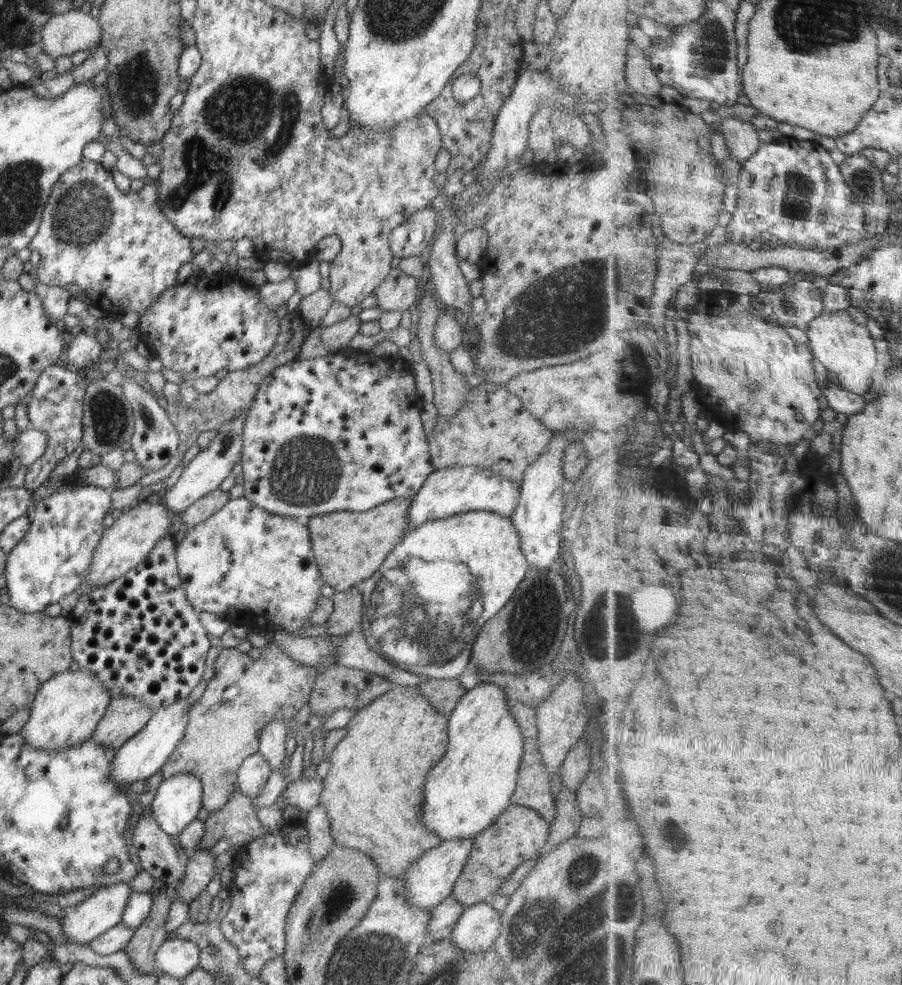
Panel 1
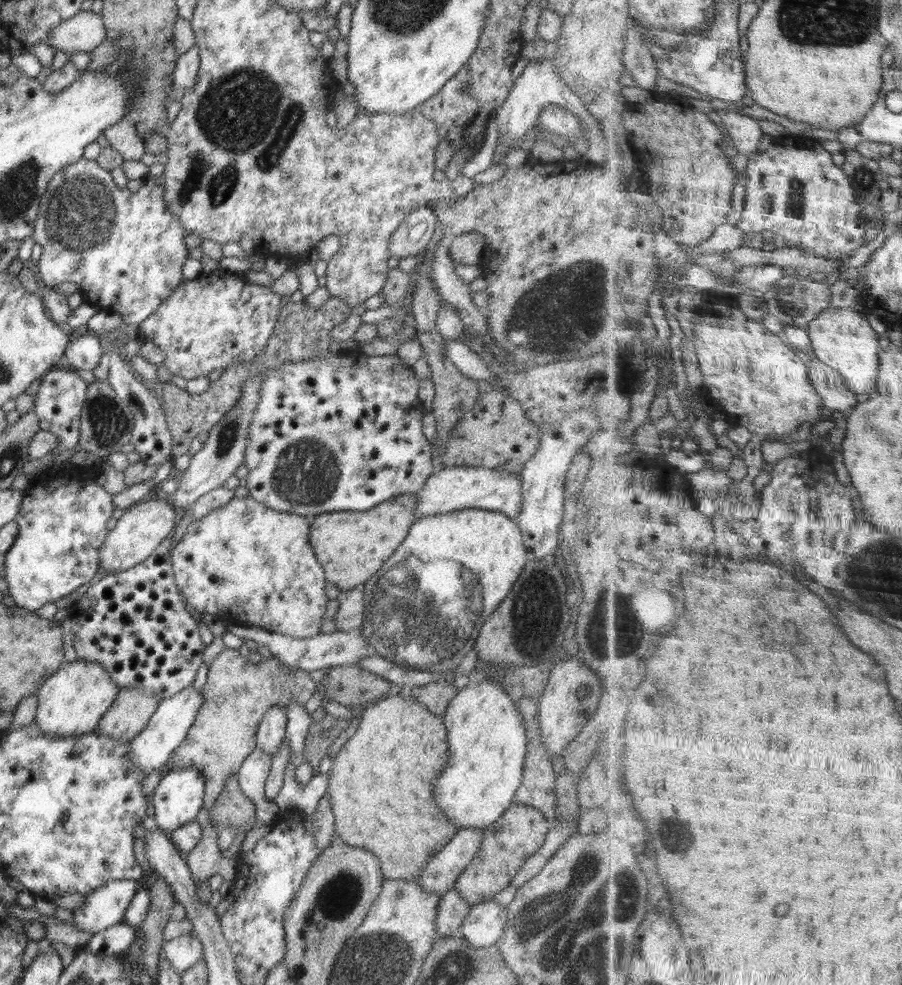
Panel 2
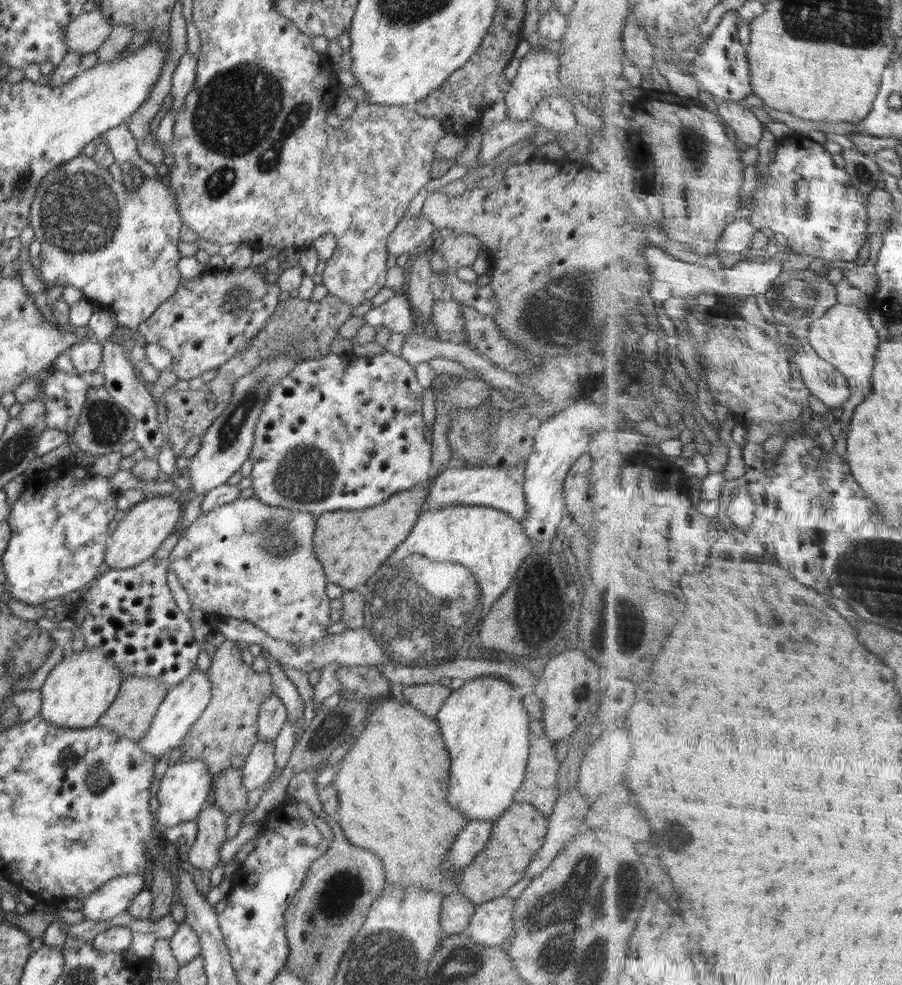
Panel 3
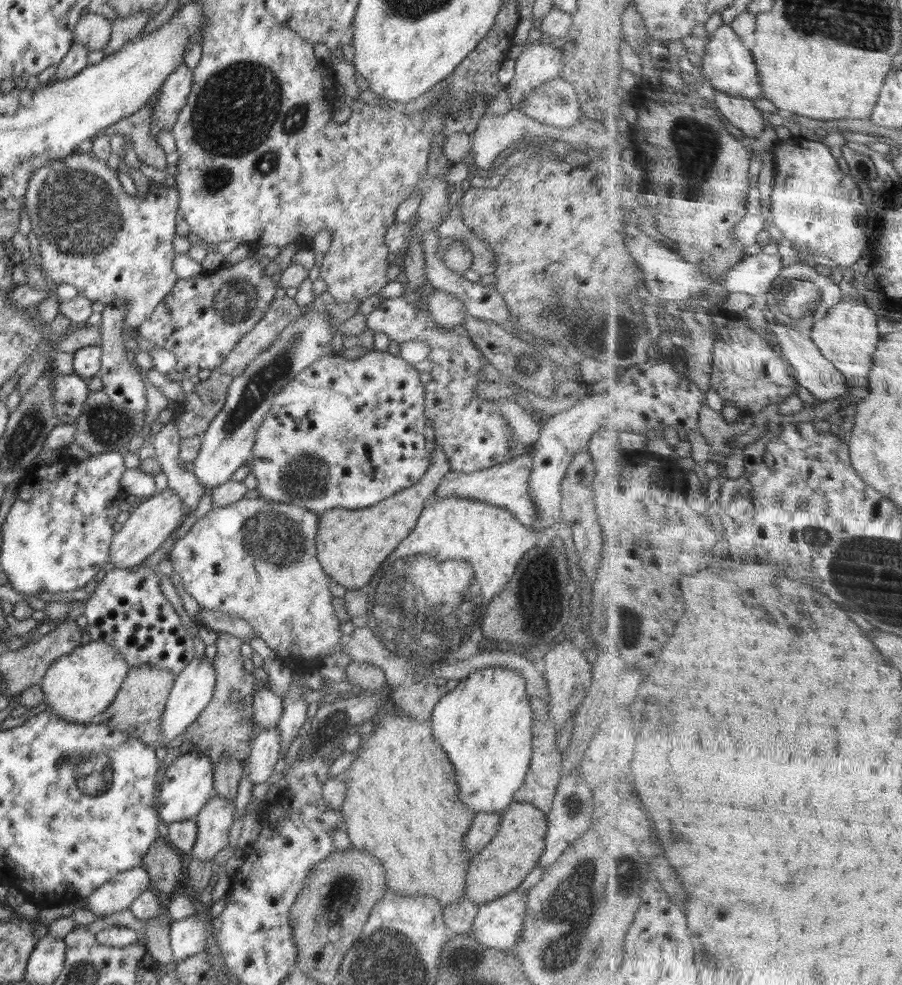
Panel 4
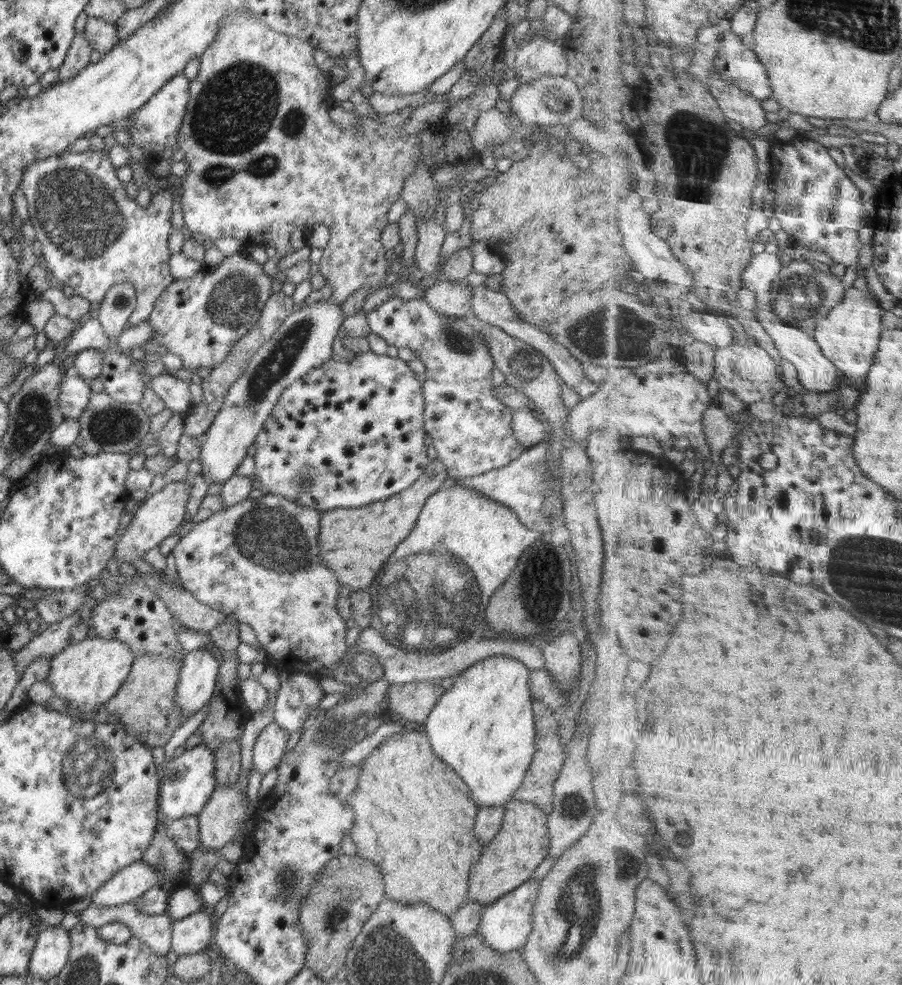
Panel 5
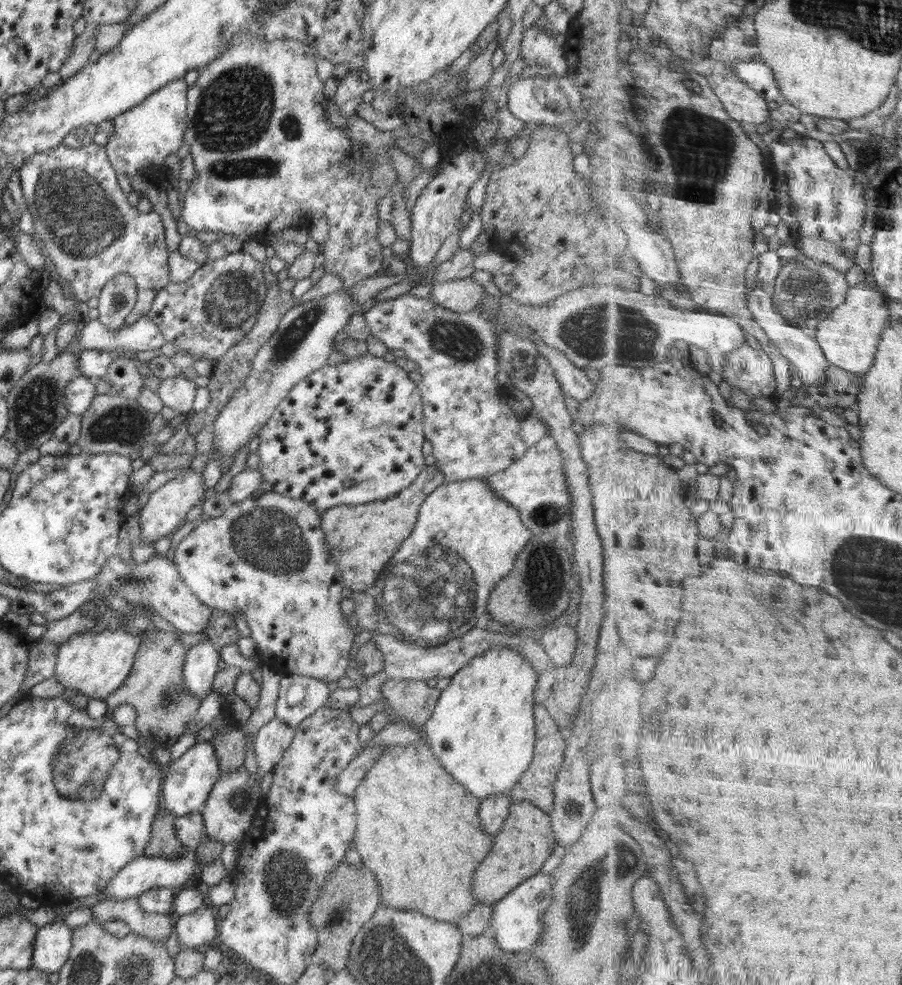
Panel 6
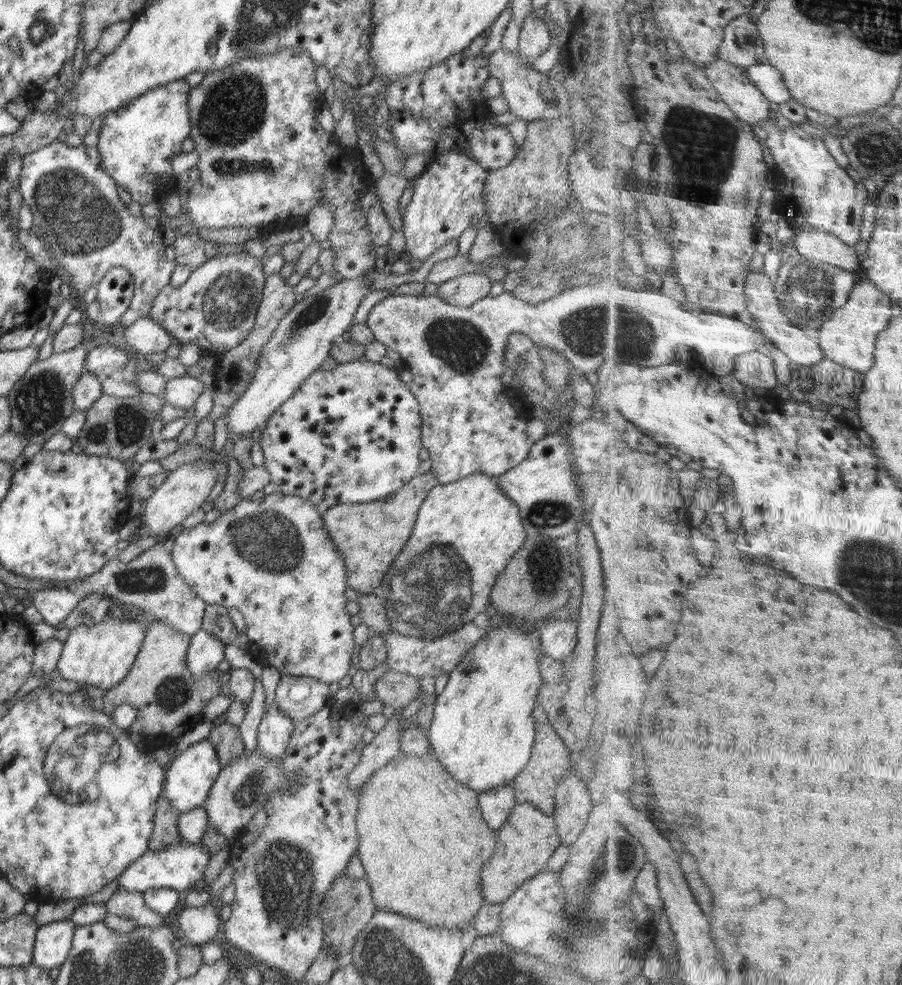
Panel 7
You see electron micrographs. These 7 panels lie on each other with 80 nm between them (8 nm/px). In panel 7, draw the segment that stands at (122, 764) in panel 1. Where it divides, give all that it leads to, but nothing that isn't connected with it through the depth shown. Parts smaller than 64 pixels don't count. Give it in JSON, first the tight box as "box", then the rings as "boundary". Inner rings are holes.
{"box":[187,629,225,677],"boundary":[[[204,629],[190,637],[187,651],[189,671],[195,677],[216,671],[218,664],[224,660],[225,644]]]}

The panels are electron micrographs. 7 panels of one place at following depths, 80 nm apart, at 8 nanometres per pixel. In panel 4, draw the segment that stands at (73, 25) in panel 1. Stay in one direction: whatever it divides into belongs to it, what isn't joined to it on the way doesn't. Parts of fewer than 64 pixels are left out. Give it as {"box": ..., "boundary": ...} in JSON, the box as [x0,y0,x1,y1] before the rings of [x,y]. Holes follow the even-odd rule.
{"box":[73,12,112,52],"boundary":[[[89,12],[78,19],[73,42],[82,43],[89,51],[104,52],[110,41],[112,26],[107,18]]]}

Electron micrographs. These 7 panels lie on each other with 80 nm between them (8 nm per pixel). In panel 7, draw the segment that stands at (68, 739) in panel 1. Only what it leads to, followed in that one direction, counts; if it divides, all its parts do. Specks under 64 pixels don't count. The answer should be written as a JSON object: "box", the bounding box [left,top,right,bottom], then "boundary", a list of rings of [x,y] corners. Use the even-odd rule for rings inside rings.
{"box":[57,619,145,692],"boundary":[[[102,619],[94,625],[76,625],[69,630],[57,667],[61,678],[76,684],[92,685],[106,692],[120,684],[136,661],[145,637],[145,626],[132,619]]]}

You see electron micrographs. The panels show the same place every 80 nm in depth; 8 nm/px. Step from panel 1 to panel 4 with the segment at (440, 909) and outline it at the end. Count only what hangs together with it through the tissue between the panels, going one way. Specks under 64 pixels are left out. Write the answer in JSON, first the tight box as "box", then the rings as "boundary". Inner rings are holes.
{"box":[443,896,479,935],"boundary":[[[465,896],[443,907],[443,920],[451,935],[471,933],[479,906]]]}

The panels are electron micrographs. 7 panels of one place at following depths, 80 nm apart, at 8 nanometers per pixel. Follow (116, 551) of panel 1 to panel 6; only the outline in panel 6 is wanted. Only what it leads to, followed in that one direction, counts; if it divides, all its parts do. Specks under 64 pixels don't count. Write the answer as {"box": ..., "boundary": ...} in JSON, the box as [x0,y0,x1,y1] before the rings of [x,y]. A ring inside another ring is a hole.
{"box":[137,468,204,544],"boundary":[[[191,468],[183,469],[177,477],[170,479],[164,486],[157,488],[149,497],[149,500],[137,514],[141,530],[141,539],[150,544],[158,538],[171,537],[186,521],[188,512],[196,507],[200,498],[204,497],[204,480],[202,473],[194,472]]]}

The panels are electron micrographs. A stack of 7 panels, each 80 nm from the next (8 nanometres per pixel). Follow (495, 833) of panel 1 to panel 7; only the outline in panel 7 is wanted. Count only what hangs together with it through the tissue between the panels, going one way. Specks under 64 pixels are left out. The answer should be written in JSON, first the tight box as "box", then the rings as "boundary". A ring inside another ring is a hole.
{"box":[480,803,561,904],"boundary":[[[515,803],[506,822],[496,831],[494,853],[488,859],[488,863],[482,868],[482,888],[480,894],[484,900],[492,904],[501,904],[512,896],[520,884],[524,884],[528,878],[541,874],[547,869],[548,861],[553,852],[561,845],[560,838],[556,834],[555,822],[551,815],[544,814],[539,808],[530,803]]]}

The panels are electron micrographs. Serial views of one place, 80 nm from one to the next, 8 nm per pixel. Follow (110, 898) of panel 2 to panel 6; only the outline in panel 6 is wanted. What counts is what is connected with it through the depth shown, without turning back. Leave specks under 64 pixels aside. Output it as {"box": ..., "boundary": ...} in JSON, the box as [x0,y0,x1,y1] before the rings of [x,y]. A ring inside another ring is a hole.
{"box":[102,849,198,900],"boundary":[[[186,849],[182,852],[182,856],[168,860],[168,858],[160,858],[160,856],[148,857],[142,856],[132,860],[122,871],[108,882],[108,885],[102,891],[104,899],[122,900],[140,896],[144,892],[152,888],[168,888],[173,892],[178,892],[187,886],[188,880],[192,880],[194,875],[198,873],[198,860],[196,853]]]}

